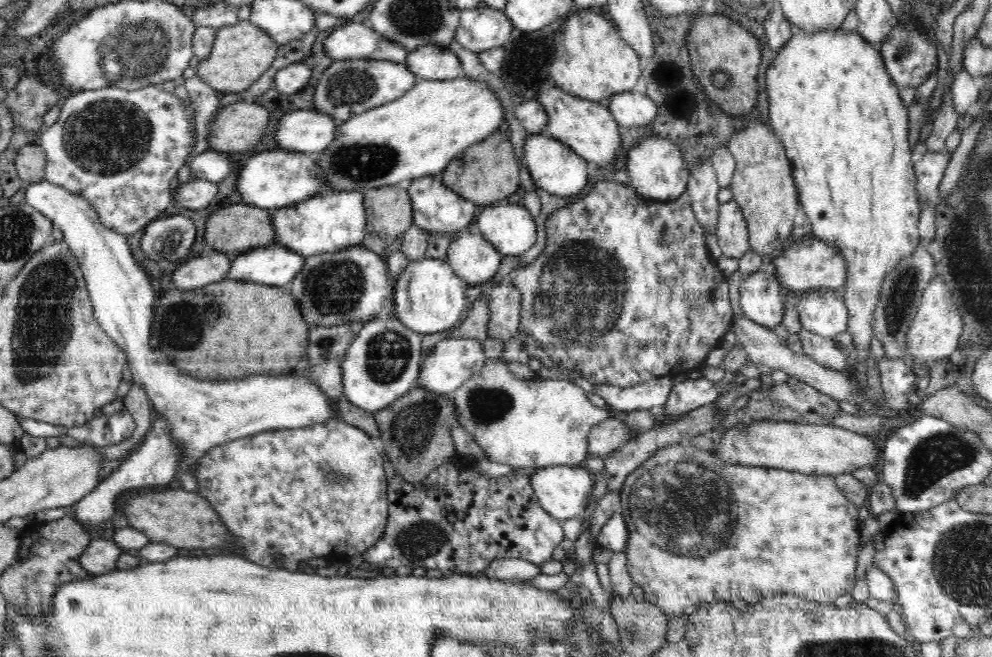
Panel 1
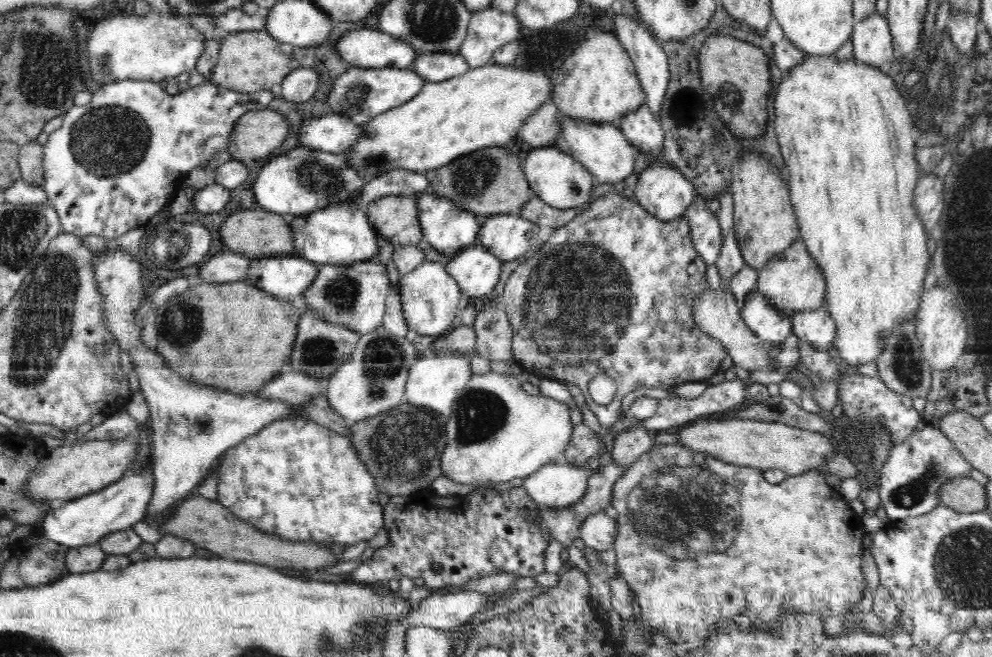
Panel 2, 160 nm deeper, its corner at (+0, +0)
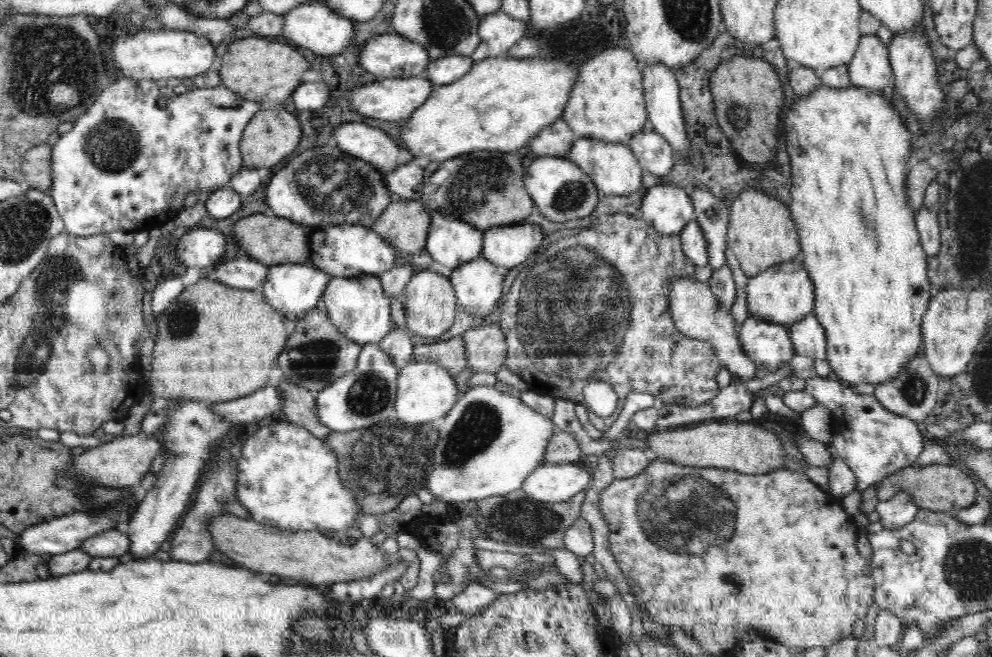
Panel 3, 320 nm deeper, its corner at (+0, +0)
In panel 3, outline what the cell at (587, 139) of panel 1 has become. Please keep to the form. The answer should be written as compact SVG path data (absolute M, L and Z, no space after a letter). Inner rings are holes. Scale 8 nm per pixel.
M577 138L566 157L576 163L590 178L601 195L626 196L642 186L642 169L630 146L600 139Z

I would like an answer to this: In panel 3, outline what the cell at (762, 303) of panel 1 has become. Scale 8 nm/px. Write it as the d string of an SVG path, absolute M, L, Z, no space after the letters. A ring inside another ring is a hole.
M747 314L737 339L744 354L757 367L764 368L765 374L778 372L795 356L788 326L766 322L756 314Z

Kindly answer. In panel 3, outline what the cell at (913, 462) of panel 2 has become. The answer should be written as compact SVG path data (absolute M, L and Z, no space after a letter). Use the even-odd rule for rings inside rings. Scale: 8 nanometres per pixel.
M898 490L896 496L885 501L878 501L874 518L880 521L884 529L896 530L896 528L912 522L919 510L920 508L911 501L907 492Z

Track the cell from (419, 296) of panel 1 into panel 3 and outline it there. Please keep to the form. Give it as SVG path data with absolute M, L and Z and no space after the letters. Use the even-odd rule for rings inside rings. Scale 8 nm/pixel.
M420 269L413 274L403 290L402 302L409 331L419 337L437 340L452 326L454 318L456 318L457 298L451 280L449 277L430 271L430 269Z

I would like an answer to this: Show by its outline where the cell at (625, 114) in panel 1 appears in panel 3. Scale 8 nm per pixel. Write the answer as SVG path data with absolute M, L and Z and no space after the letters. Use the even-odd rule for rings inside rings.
M645 127L636 132L628 146L641 168L646 168L654 176L668 174L674 166L674 151L658 131Z

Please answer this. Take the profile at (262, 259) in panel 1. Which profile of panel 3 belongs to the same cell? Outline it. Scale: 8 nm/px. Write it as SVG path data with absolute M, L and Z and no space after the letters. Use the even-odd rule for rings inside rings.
M278 263L268 267L266 282L261 287L266 302L273 306L286 320L302 320L312 308L321 304L323 291L331 276L318 270L312 263Z

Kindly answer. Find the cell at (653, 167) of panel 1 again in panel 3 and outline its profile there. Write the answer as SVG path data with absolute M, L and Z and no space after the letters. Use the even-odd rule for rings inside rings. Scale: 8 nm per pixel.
M673 183L647 189L640 214L660 234L679 234L695 219L692 199L687 189Z

